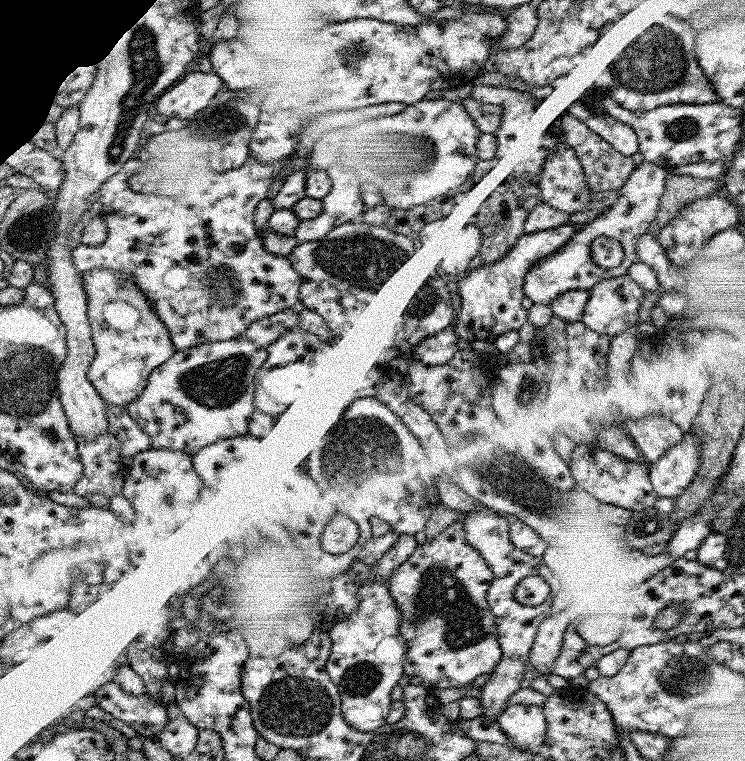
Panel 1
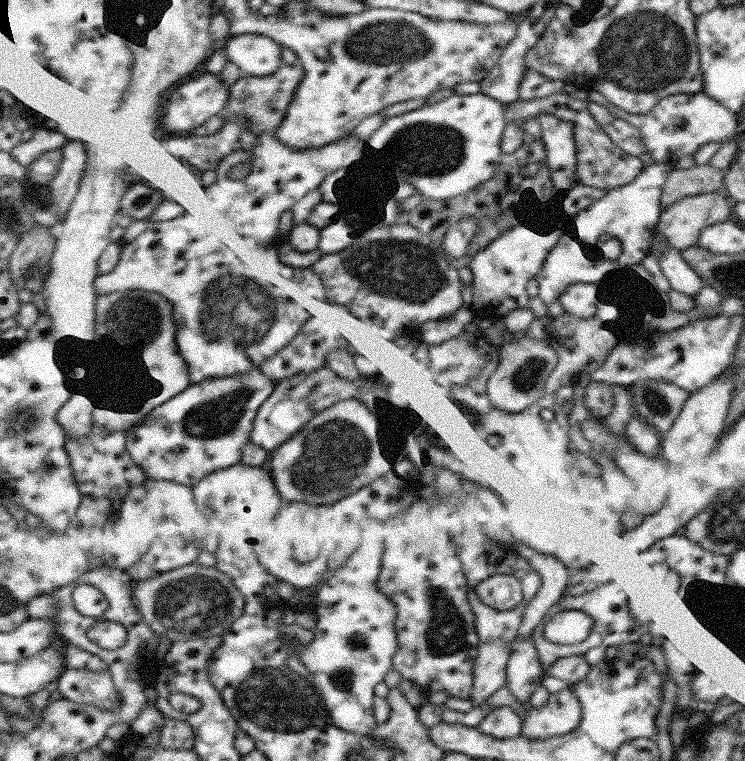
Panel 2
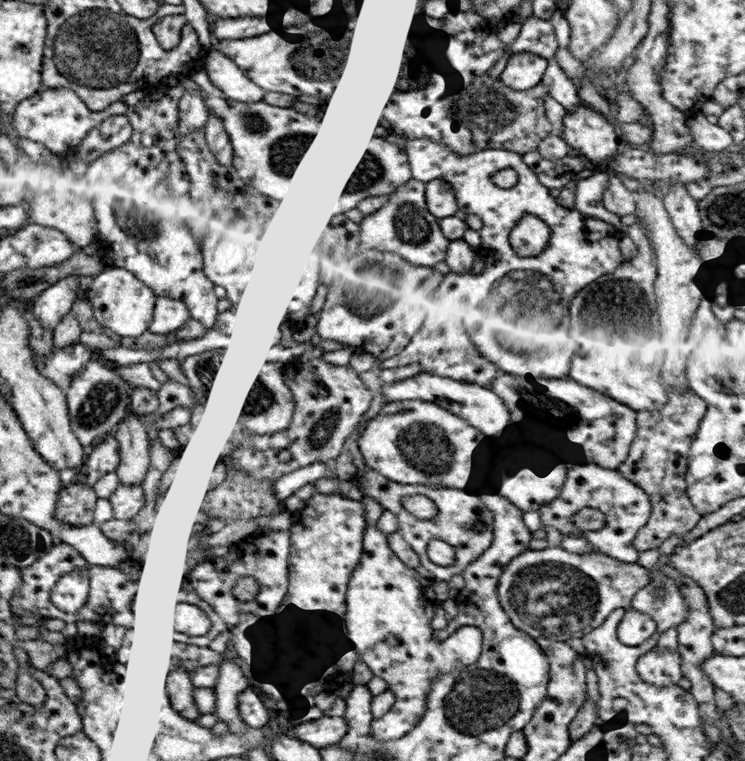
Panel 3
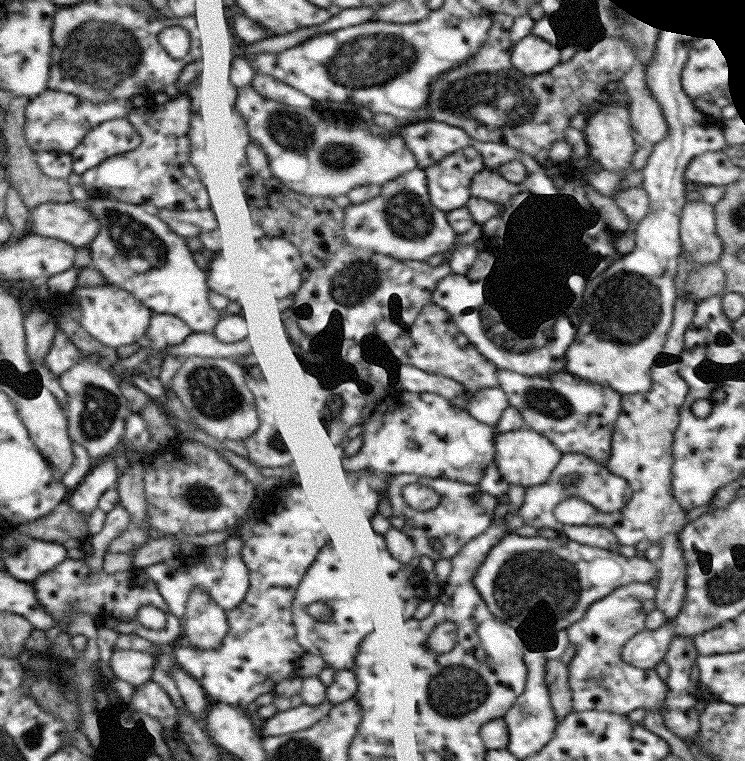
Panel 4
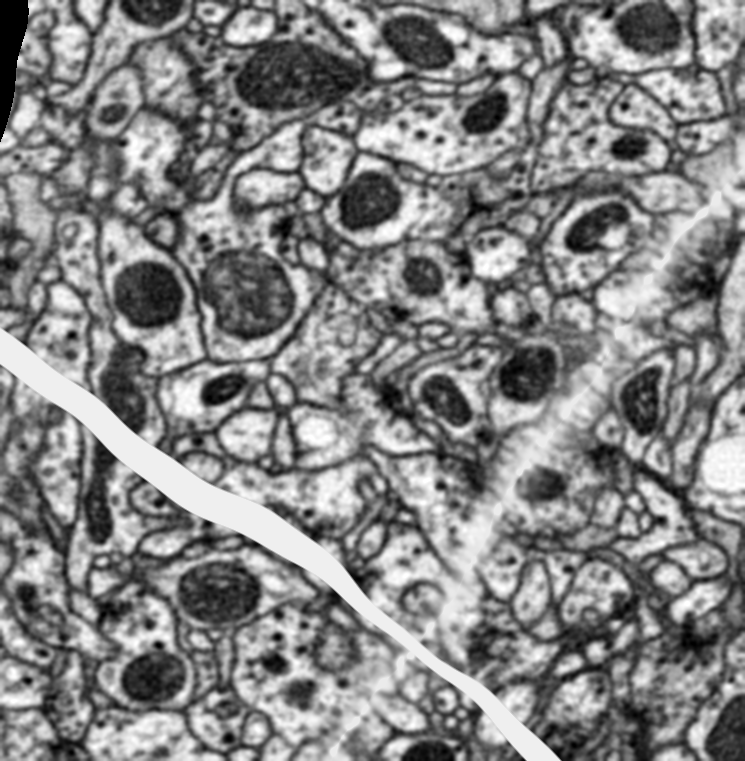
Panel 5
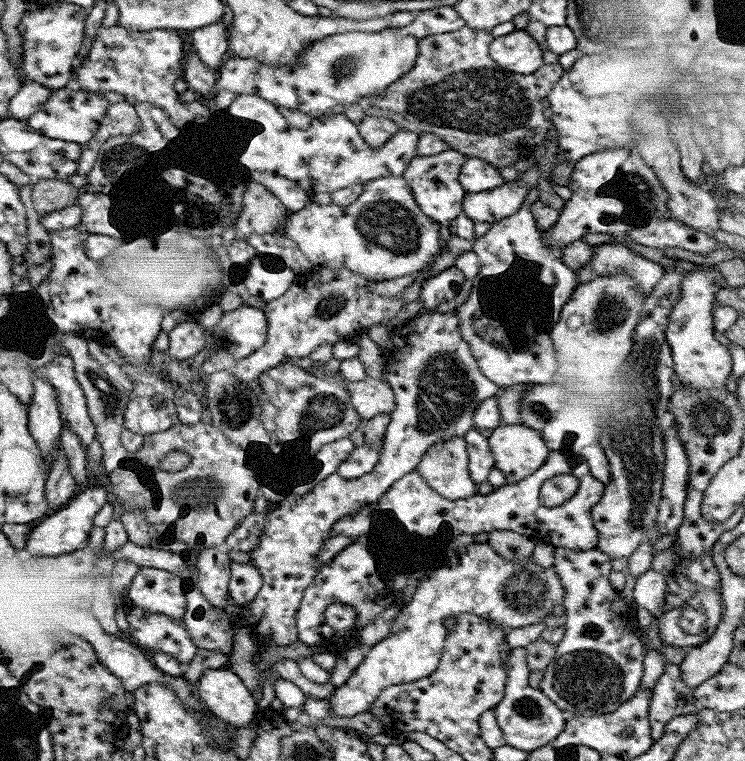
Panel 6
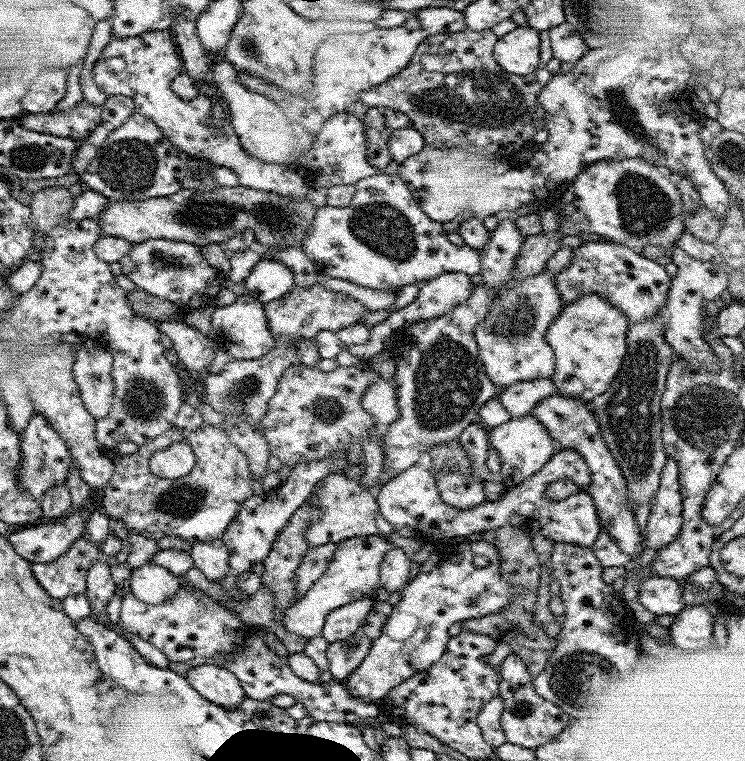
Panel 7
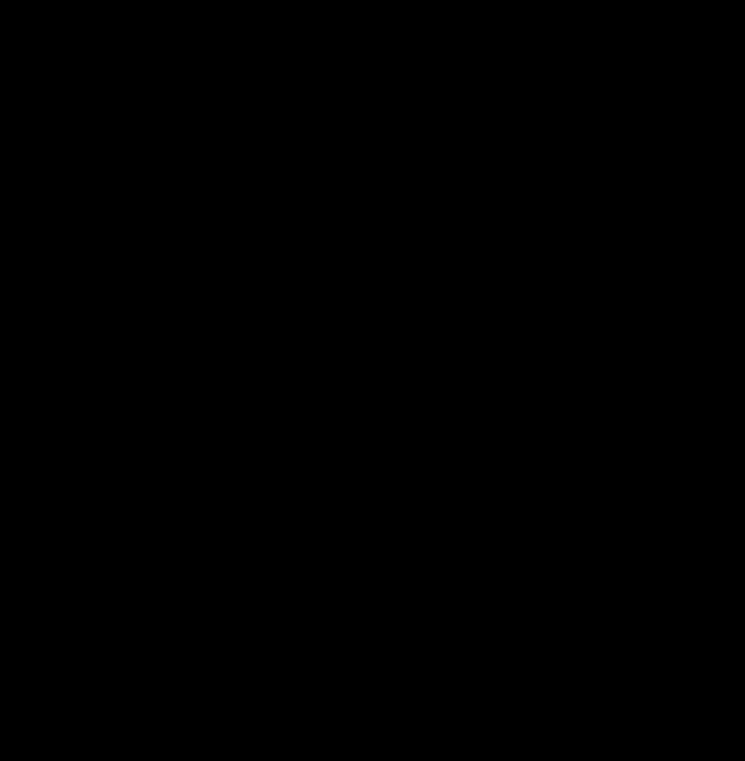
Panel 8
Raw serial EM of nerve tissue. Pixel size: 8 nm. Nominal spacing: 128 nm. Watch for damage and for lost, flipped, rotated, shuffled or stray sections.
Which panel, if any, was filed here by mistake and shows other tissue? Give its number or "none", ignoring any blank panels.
none

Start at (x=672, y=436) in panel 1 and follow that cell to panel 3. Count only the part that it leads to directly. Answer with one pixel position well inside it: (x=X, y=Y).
(x=98, y=399)

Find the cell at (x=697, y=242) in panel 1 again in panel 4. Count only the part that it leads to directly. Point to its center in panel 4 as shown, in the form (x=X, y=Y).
(x=72, y=224)

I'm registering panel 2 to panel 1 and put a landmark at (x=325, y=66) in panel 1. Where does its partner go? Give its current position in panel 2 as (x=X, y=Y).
(x=351, y=58)

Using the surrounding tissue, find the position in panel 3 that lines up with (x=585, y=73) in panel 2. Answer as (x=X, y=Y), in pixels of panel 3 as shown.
(x=151, y=72)

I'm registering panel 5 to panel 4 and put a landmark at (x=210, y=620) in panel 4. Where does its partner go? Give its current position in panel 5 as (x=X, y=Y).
(x=522, y=612)

